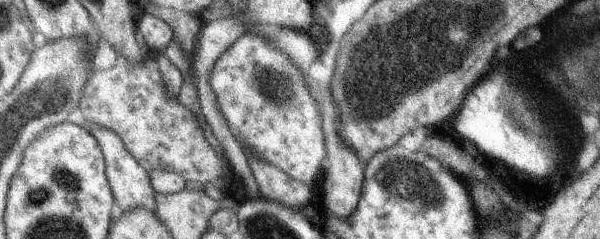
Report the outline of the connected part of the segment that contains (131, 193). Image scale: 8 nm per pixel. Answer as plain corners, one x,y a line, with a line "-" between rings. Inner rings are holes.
87,124
91,132
98,138
98,142
102,146
102,152
106,158
106,175
109,177
110,187
123,212
134,210
134,208
148,208
150,212
158,214
157,193
152,186
150,174
144,166
138,163
132,152
128,152
126,144
112,130
102,128
102,126
94,126

